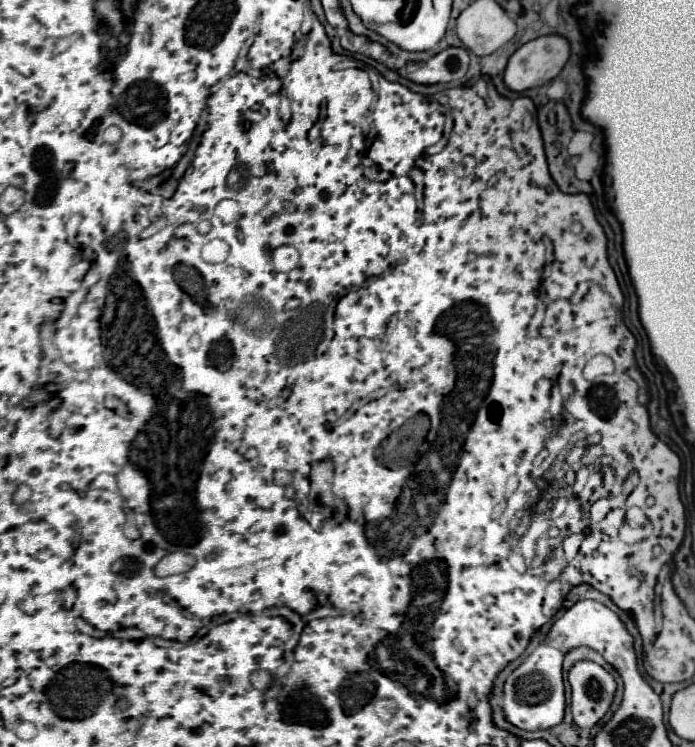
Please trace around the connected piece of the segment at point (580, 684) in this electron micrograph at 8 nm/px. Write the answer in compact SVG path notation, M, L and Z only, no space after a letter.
M576 662L568 674L572 686L572 716L576 726L592 728L610 710L616 680L596 662Z

